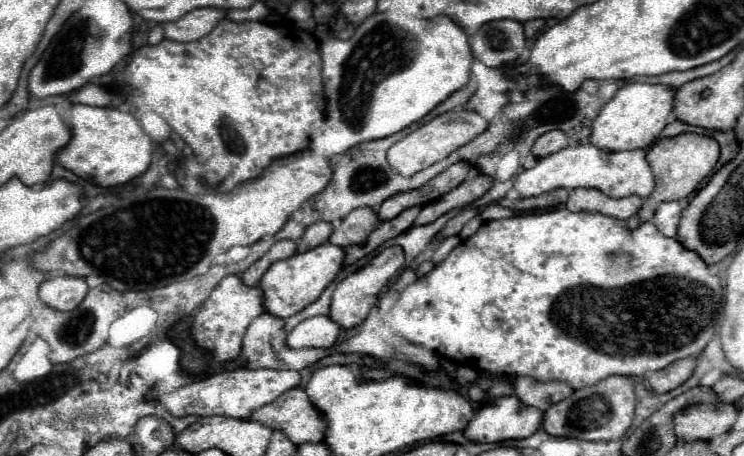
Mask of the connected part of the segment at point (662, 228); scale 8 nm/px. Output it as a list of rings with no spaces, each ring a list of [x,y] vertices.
[[[671,201],[671,203],[661,203],[655,217],[653,217],[653,225],[659,229],[661,235],[665,237],[675,237],[677,235],[677,223],[681,217],[681,205]]]

